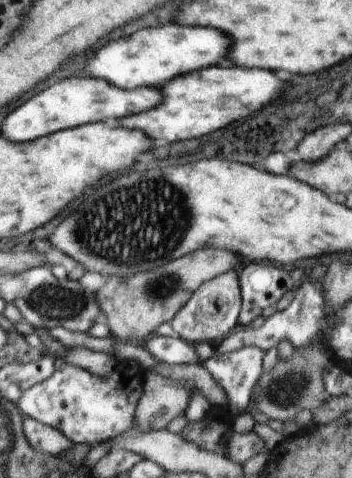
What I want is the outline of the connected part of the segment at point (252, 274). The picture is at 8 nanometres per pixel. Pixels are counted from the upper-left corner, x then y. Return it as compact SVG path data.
M265 261L245 263L238 278L242 300L238 324L249 327L265 308L275 306L286 292L295 289L290 273L289 267Z

